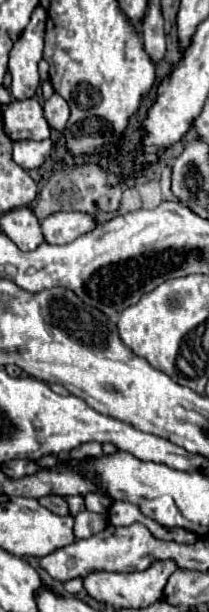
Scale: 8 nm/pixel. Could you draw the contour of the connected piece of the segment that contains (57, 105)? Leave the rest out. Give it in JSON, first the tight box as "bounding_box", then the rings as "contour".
{"bounding_box":[44,92,70,132],"contour":[[[54,92],[54,94],[46,100],[46,104],[44,104],[44,116],[46,116],[50,128],[62,132],[64,126],[66,126],[66,122],[68,122],[68,118],[70,118],[68,102],[66,102],[60,94]]]}

